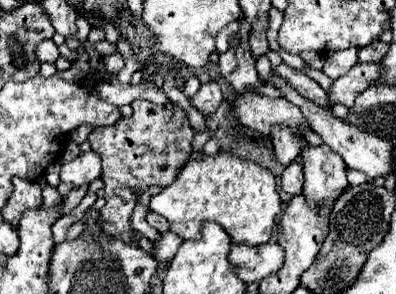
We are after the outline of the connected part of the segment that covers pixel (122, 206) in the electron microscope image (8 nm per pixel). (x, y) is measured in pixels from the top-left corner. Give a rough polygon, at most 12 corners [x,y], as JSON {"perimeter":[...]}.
{"perimeter":[[133,100],[93,128],[105,206],[81,240],[139,246],[137,198],[169,186],[195,130],[175,102]]}

